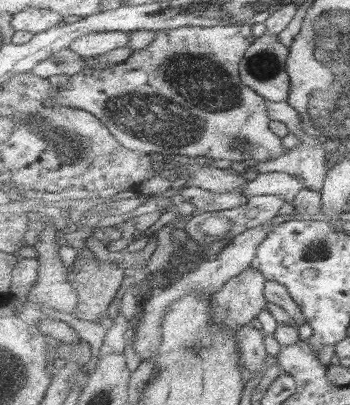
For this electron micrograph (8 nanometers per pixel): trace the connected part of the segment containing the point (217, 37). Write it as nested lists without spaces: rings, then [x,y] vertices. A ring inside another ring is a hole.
[[[252,25],[183,26],[156,31],[150,45],[134,50],[118,65],[104,69],[88,66],[72,75],[50,104],[89,110],[110,126],[122,146],[144,154],[185,155],[254,165],[274,162],[289,149],[284,148],[282,138],[271,129],[273,118],[269,115],[268,101],[246,86],[241,77],[242,59],[256,39],[252,35]]]

